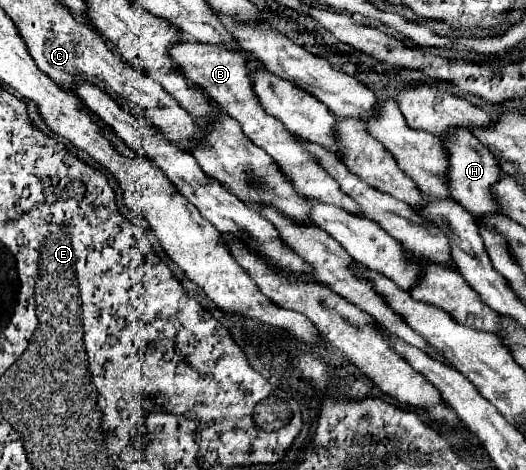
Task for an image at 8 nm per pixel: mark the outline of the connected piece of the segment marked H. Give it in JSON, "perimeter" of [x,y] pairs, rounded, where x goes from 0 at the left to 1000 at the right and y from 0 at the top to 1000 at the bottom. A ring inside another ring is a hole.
{"perimeter":[[[871,279],[871,287],[856,287],[856,296],[840,300],[856,326],[856,364],[852,364],[856,411],[905,466],[924,462],[924,457],[951,457],[954,453],[951,436],[935,411],[935,394],[947,389],[951,372],[954,372],[954,360],[951,360],[943,334],[897,283]],[[856,296],[863,296],[863,304],[856,304]]]}

